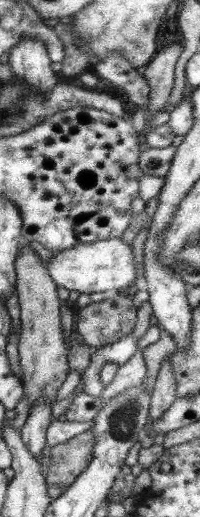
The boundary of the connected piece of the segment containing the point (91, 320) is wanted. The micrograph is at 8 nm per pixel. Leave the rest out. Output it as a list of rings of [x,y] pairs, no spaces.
[[[125,293],[107,295],[104,297],[104,300],[90,302],[90,304],[75,312],[75,334],[81,338],[82,343],[91,346],[93,349],[111,345],[118,342],[120,338],[124,338],[135,331],[136,313],[137,308],[132,304],[129,295]]]

